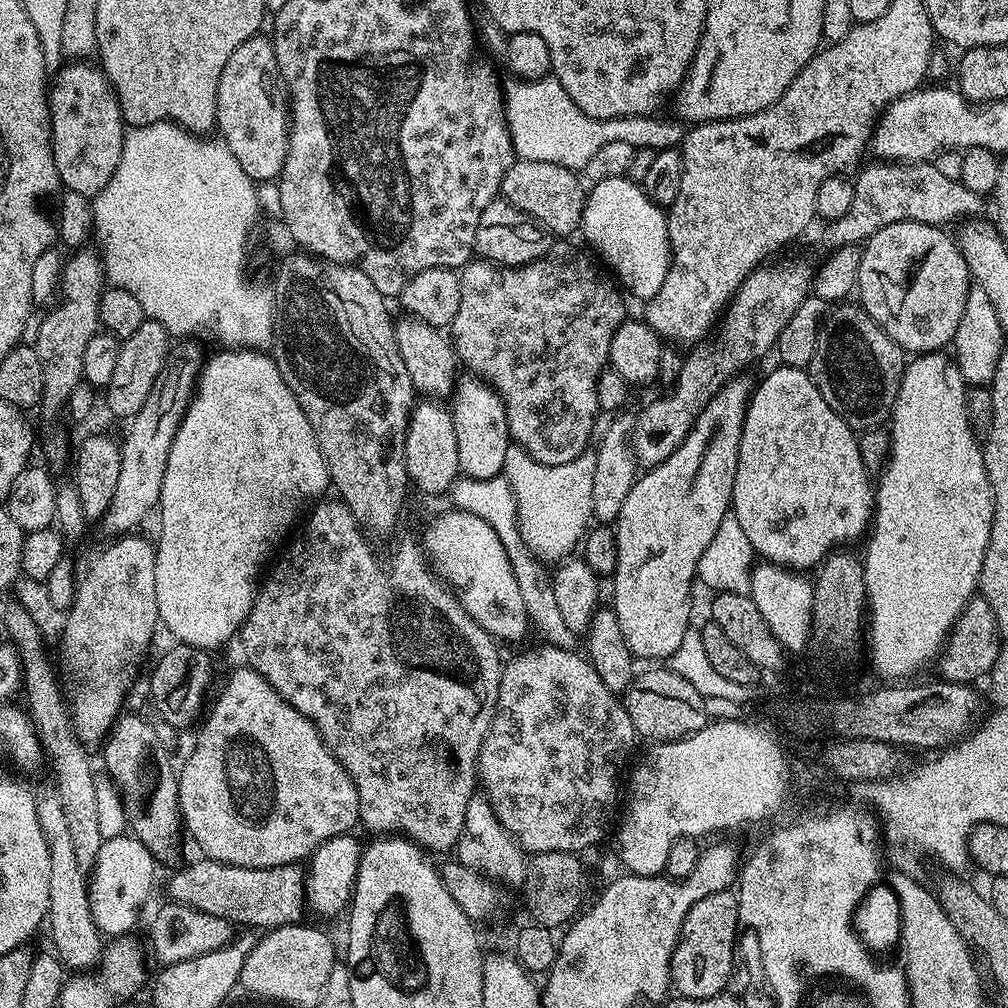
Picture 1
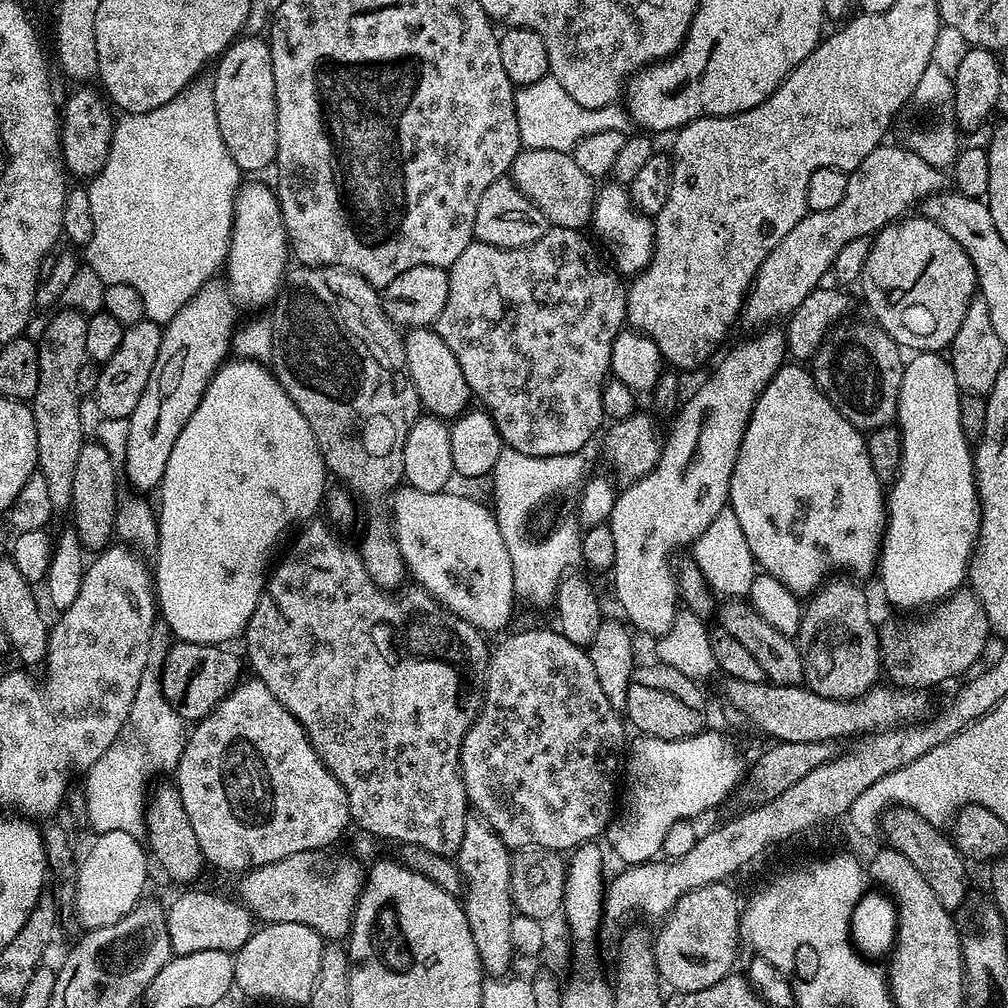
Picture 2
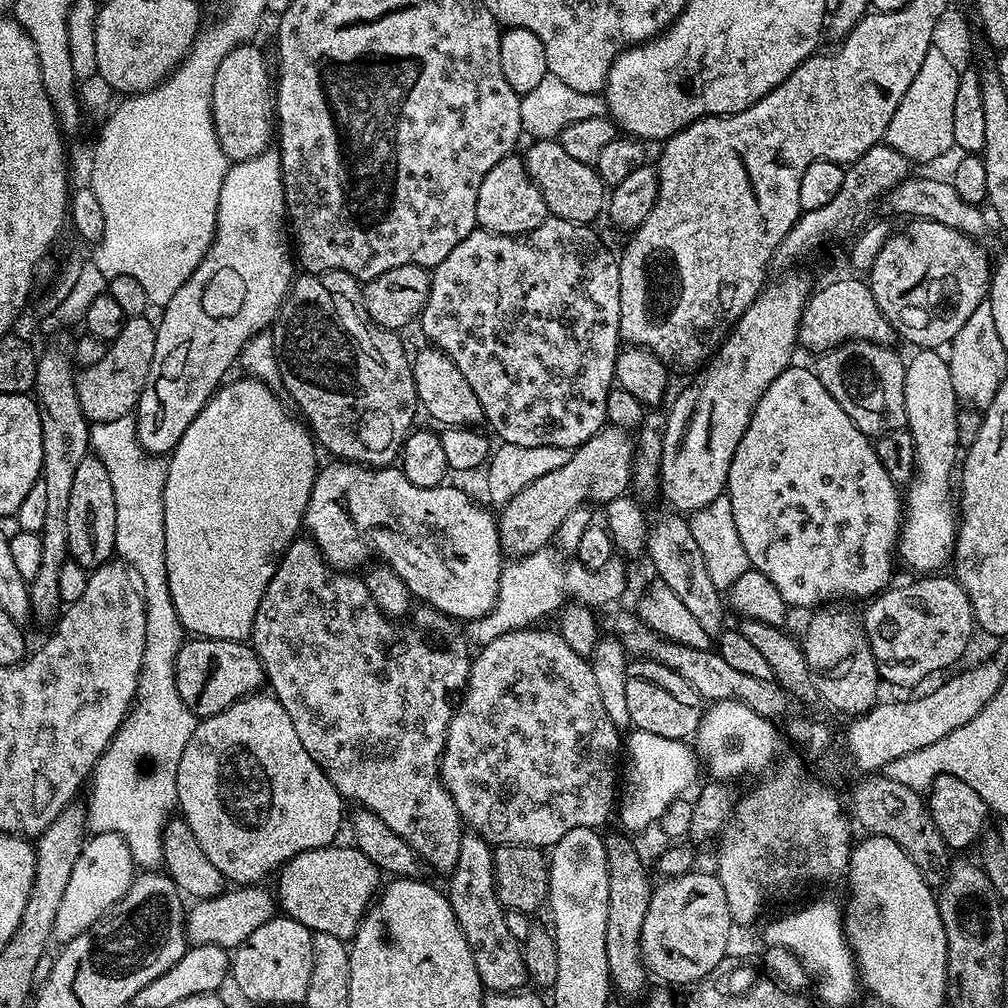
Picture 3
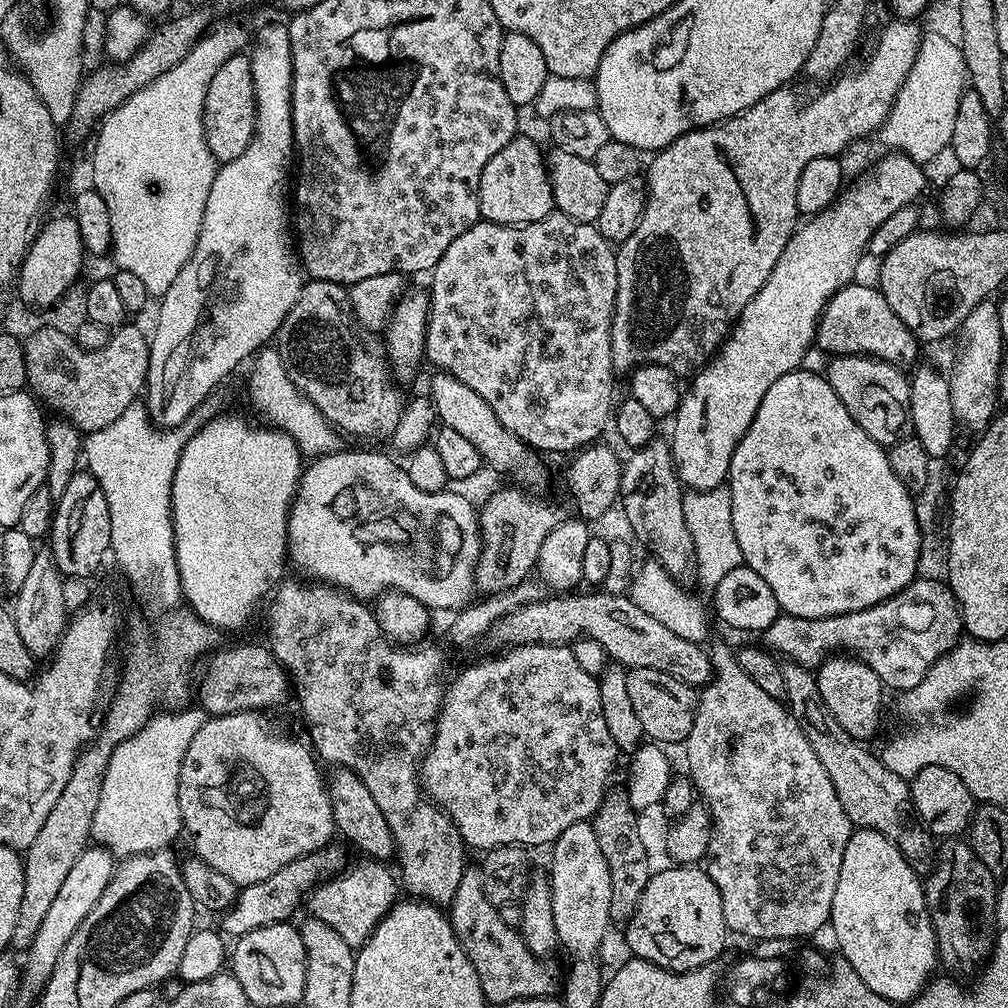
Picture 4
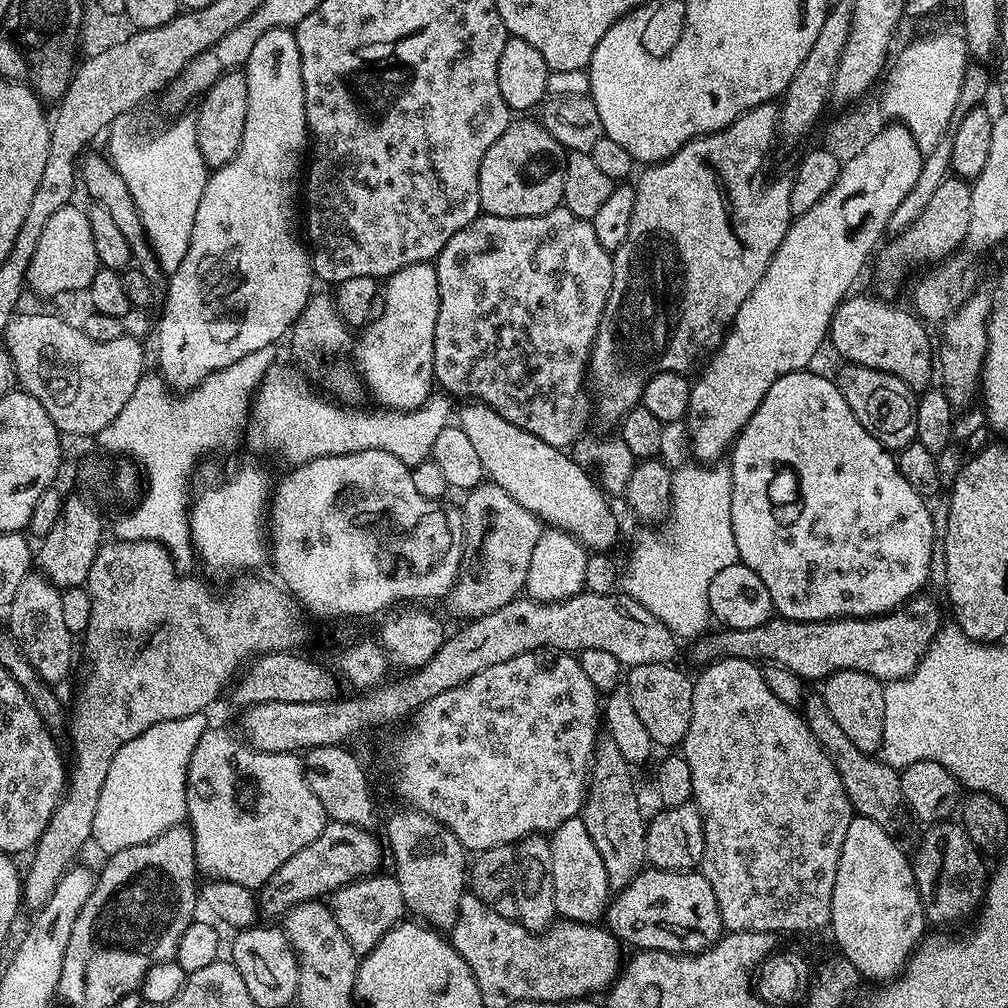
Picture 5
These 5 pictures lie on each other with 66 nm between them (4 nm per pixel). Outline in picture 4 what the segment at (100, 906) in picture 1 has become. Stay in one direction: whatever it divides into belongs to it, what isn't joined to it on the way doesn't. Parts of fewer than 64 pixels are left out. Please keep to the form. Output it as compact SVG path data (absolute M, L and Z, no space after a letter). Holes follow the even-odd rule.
M90 846L80 855L78 862L74 862L70 875L64 879L62 887L54 897L54 903L51 904L45 921L38 928L34 942L26 949L28 965L23 965L22 968L22 980L25 985L28 983L30 987L39 989L47 984L48 975L54 970L60 957L60 951L64 949L66 942L70 942L70 938L74 938L74 930L78 930L78 926L82 926L82 918L86 918L86 914L90 914L90 910L94 910L94 902L98 902L98 898L102 898L108 883L112 880L113 871L114 857L104 846L100 846L100 848Z

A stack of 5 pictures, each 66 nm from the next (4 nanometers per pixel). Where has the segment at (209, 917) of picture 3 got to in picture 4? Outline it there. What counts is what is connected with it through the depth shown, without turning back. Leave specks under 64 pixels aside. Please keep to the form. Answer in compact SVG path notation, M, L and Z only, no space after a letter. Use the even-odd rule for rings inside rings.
M333 842L321 848L318 852L311 852L299 856L294 862L282 866L278 874L270 874L262 882L245 884L236 893L236 900L227 912L223 913L223 931L229 932L232 938L245 936L250 930L258 930L262 926L282 924L289 919L288 916L296 907L305 903L306 897L317 884L345 871L344 852Z

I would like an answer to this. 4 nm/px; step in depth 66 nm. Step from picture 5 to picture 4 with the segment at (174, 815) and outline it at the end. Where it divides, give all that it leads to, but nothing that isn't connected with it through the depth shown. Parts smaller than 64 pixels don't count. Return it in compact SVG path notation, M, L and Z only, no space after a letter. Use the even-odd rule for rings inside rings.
M199 706L161 711L114 750L102 782L94 829L97 837L108 836L106 847L113 857L158 852L167 849L176 835L181 835L184 819L178 802L178 778L182 758L186 758L194 734L198 734L208 718L208 713Z

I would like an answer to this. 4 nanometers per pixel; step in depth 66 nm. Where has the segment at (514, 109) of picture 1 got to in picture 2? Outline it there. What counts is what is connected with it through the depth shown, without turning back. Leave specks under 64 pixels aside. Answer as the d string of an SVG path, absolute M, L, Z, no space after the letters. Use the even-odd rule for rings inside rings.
M549 74L543 80L519 89L516 94L516 113L518 114L518 130L520 143L524 148L538 150L558 150L571 153L582 138L590 134L598 134L602 130L618 130L624 132L630 117L619 103L607 104L601 108L578 106L562 86Z

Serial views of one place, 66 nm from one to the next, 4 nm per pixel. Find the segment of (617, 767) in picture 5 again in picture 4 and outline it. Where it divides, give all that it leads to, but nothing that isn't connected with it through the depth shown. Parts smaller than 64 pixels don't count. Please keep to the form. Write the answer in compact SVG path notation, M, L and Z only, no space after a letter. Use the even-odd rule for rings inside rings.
M609 790L604 793L604 801L598 806L590 823L598 838L598 846L606 857L606 866L610 866L610 918L612 924L623 925L634 914L642 890L650 875L648 868L648 848L640 837L640 828L636 825L637 809L628 800L627 791Z

